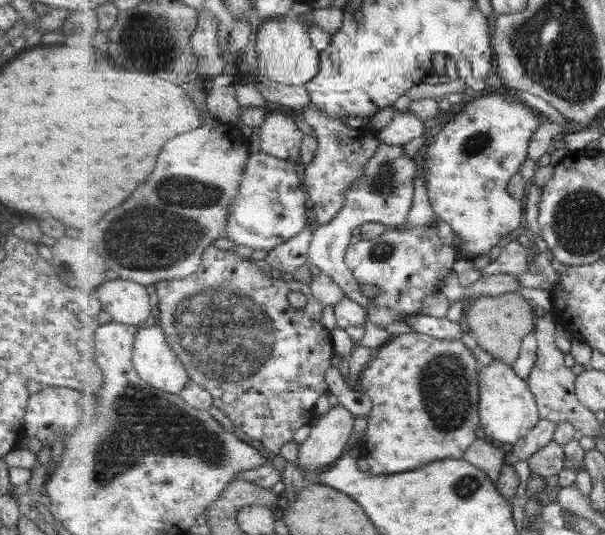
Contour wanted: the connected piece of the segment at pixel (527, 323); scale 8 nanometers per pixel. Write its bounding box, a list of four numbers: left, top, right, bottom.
[466,292,536,366]

